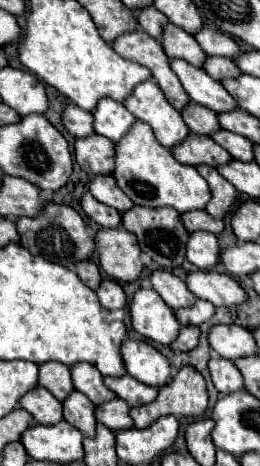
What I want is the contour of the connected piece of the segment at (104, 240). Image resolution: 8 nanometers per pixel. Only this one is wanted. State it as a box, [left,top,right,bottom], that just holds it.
[96,227,142,281]

